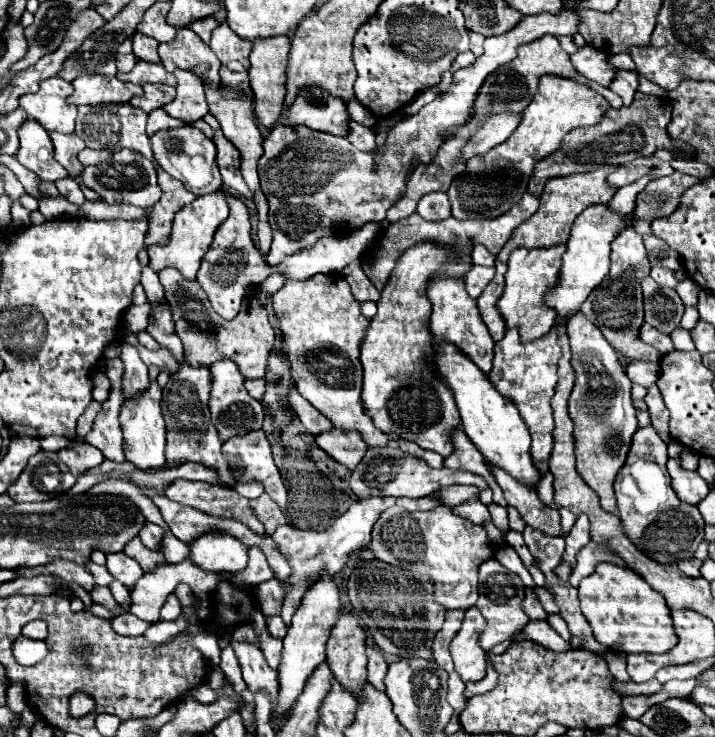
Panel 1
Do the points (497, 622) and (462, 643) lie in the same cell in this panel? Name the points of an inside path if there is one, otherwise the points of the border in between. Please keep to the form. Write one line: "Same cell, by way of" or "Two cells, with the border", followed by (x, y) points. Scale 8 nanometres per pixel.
Two cells, with the border (475, 606), (487, 621), (485, 631), (480, 635), (479, 642), (480, 647), (488, 653)

